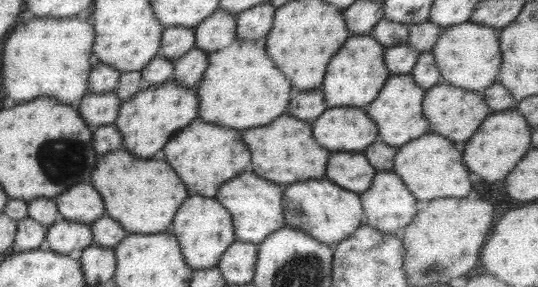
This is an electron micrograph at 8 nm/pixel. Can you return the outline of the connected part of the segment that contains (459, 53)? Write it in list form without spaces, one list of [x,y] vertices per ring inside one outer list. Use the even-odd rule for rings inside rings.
[[[470,21],[445,28],[431,49],[442,81],[481,93],[494,85],[502,63],[499,32],[496,28]]]

